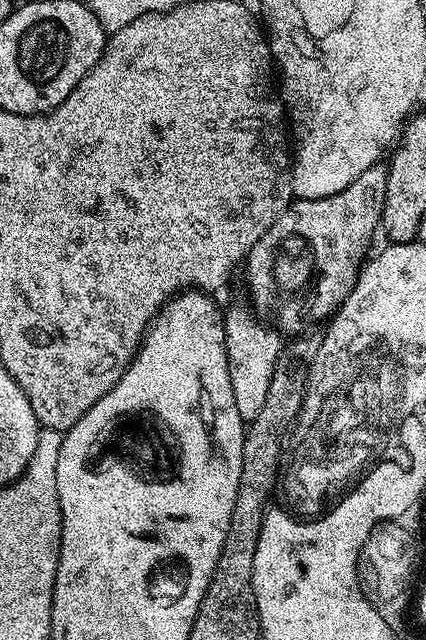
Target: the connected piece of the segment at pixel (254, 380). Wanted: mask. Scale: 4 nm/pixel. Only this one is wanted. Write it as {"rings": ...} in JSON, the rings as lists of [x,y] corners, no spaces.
{"rings":[[[247,304],[244,305],[232,305],[226,309],[224,334],[234,403],[238,406],[238,415],[242,415],[245,422],[249,422],[256,418],[258,411],[262,411],[266,404],[270,379],[274,379],[274,363],[278,363],[278,355],[284,350],[285,342],[271,324],[265,323]]]}

